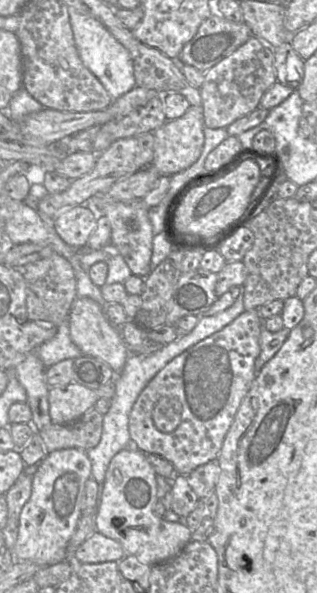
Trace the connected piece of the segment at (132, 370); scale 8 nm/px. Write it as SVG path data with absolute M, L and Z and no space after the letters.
M239 286L239 295L232 306L221 311L215 315L200 318L194 329L184 335L181 335L177 340L164 345L160 350L149 355L130 354L126 360L124 368L120 374L115 376L115 394L111 399L110 409L103 415L102 435L99 443L92 449L86 451L87 456L91 462L91 477L97 483L97 511L101 496L103 493L105 475L112 458L121 450L132 447L131 438L129 434L129 415L132 407L149 381L172 359L183 353L185 350L194 346L201 340L220 331L225 326L230 324L241 313L245 311L244 300L244 286Z

